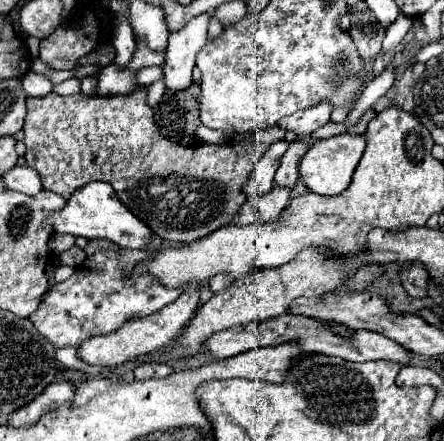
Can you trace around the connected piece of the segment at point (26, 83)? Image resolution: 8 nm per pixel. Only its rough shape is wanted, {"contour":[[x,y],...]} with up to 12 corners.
{"contour":[[33,70],[21,78],[27,96],[47,96],[51,80]]}

